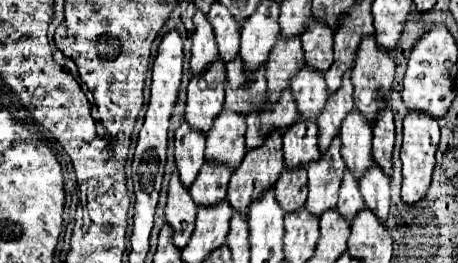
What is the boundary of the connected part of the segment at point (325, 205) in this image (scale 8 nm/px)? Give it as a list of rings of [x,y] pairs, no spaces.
[[[334,138],[332,146],[328,148],[328,152],[308,164],[308,200],[306,200],[306,208],[312,216],[324,214],[324,210],[334,210],[336,208],[336,194],[344,176],[344,160],[340,156],[340,138]]]

